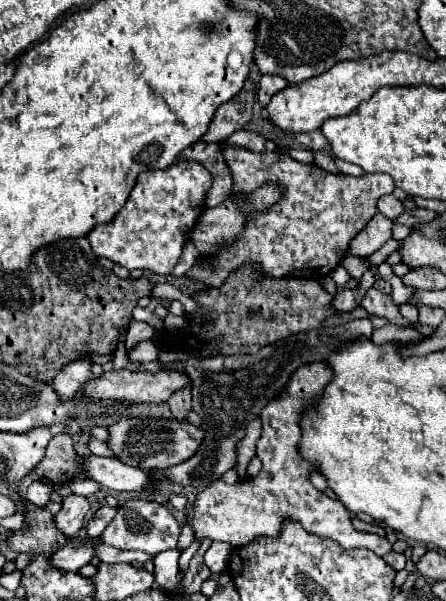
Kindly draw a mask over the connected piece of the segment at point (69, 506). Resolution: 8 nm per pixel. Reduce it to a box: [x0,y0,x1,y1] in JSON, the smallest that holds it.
[54,494,90,538]

